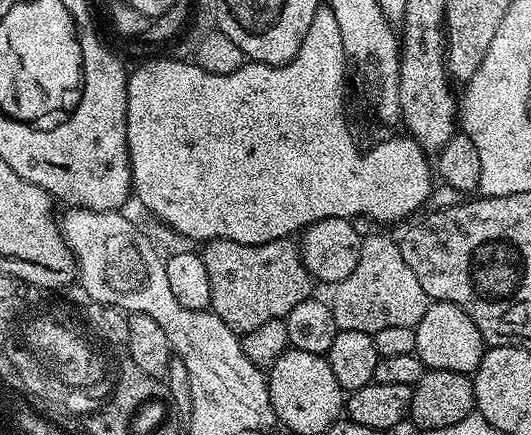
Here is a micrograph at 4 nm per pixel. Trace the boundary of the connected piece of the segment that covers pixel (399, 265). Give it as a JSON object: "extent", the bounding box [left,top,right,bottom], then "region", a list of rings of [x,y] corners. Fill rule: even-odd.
{"extent":[330,230,430,333],"region":[[[377,230],[361,239],[358,263],[347,278],[342,278],[342,282],[335,285],[333,292],[336,293],[330,297],[330,303],[334,322],[342,332],[358,330],[374,333],[390,326],[415,328],[418,322],[422,322],[422,314],[426,314],[430,303],[414,270],[406,266],[399,243]]]}

